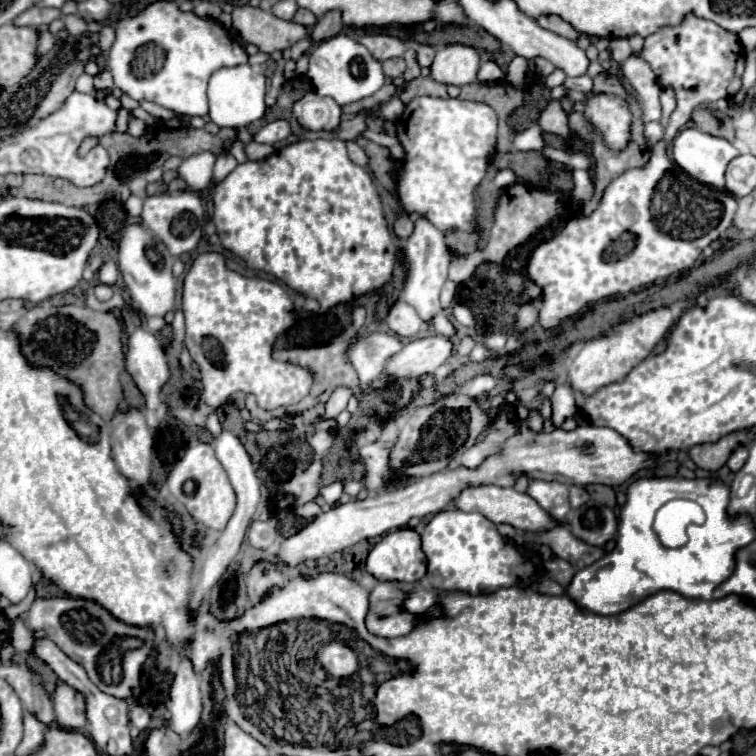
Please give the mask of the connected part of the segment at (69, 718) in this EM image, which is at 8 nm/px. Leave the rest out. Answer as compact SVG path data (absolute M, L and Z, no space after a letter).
M60 682L54 690L52 704L56 712L56 724L64 726L64 730L80 730L88 724L84 714L84 694L72 690L72 686Z

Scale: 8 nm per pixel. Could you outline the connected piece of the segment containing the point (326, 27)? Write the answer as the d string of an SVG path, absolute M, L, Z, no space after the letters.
M328 12L328 14L324 14L324 16L316 22L316 26L312 28L310 40L312 40L314 44L318 44L318 42L322 42L322 40L328 40L328 38L340 34L342 28L344 28L344 26L342 26L342 20L340 20L340 12Z

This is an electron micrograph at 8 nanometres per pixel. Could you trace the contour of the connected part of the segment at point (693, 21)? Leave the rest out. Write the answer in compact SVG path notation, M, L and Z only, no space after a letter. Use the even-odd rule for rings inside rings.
M686 16L676 28L666 26L644 38L644 48L640 56L652 66L660 86L672 86L676 90L678 106L664 128L666 146L672 144L676 132L690 120L692 110L700 104L710 104L720 98L732 98L740 90L740 78L744 72L744 54L736 34L726 32L718 24Z

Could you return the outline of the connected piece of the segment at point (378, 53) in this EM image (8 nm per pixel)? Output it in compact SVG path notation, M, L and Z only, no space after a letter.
M362 34L358 38L358 42L364 44L378 62L402 56L404 50L406 50L402 40L398 40L394 36L388 36L388 34Z

